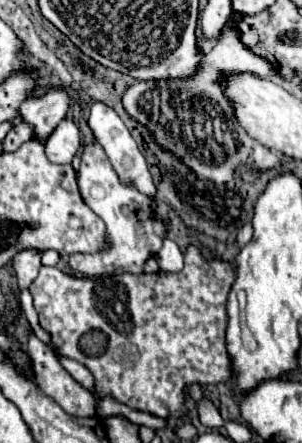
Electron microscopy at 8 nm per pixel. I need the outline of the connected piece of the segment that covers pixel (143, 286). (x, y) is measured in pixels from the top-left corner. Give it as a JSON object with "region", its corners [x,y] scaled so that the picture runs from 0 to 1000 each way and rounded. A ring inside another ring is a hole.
{"region":[[[626,553],[619,567],[613,567],[613,603],[606,603],[606,612],[586,616],[586,621],[526,612],[526,616],[507,616],[507,621],[480,621],[480,616],[467,616],[467,621],[401,616],[401,621],[328,625],[328,630],[248,630],[248,625],[228,625],[228,621],[202,616],[189,603],[136,603],[123,630],[96,643],[96,657],[103,657],[103,666],[109,666],[109,688],[116,688],[123,707],[129,707],[136,738],[169,752],[175,774],[189,779],[189,788],[195,788],[215,806],[235,806],[235,810],[275,819],[275,824],[301,837],[328,887],[368,892],[368,896],[381,896],[387,905],[427,914],[434,923],[487,928],[487,932],[507,932],[507,937],[546,946],[546,941],[593,941],[593,937],[613,932],[613,919],[606,919],[606,883],[613,883],[613,874],[619,874],[626,865],[646,860],[646,865],[679,869],[679,865],[765,860],[765,824],[758,824],[758,806],[752,806],[752,788],[745,788],[745,743],[752,743],[752,698],[745,698],[745,684],[752,684],[752,666],[758,666],[758,657],[765,657],[772,634],[778,634],[778,616],[772,616],[772,607],[765,607],[758,594],[745,594],[745,589],[692,589],[692,594],[685,594],[685,589],[672,589],[659,562],[639,558],[639,553]],[[308,743],[321,743],[321,747],[334,747],[334,752],[348,752],[348,756],[361,761],[361,774],[354,774],[348,792],[334,792],[334,801],[295,801],[295,797],[288,797],[281,788],[268,788],[268,779],[262,779],[262,765],[268,765],[281,752],[308,747]]]}

